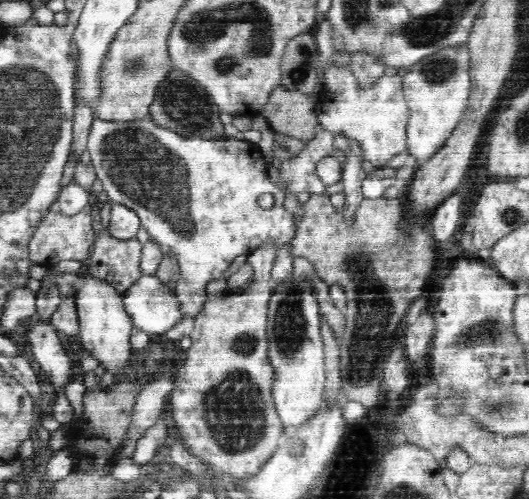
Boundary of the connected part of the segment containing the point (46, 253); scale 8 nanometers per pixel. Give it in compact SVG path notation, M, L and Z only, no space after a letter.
M86 203L82 210L76 214L64 214L56 206L50 208L41 219L40 228L28 242L29 257L34 263L50 269L53 264L58 264L62 260L82 260L87 261L90 256L92 244L98 236L92 226L92 206Z

